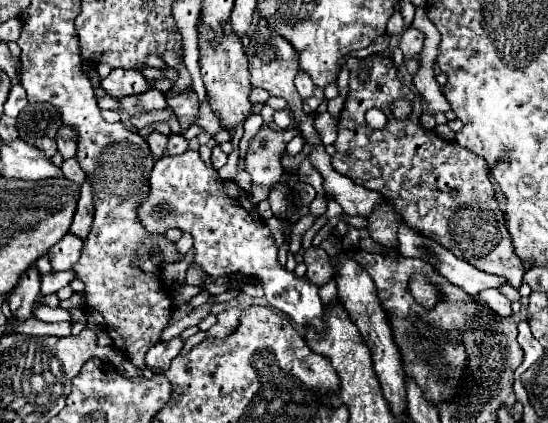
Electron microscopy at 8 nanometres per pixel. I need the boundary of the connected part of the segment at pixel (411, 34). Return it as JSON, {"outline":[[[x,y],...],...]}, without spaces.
{"outline":[[[408,27],[400,39],[400,49],[406,57],[416,57],[422,51],[424,45],[424,33],[416,27]]]}

